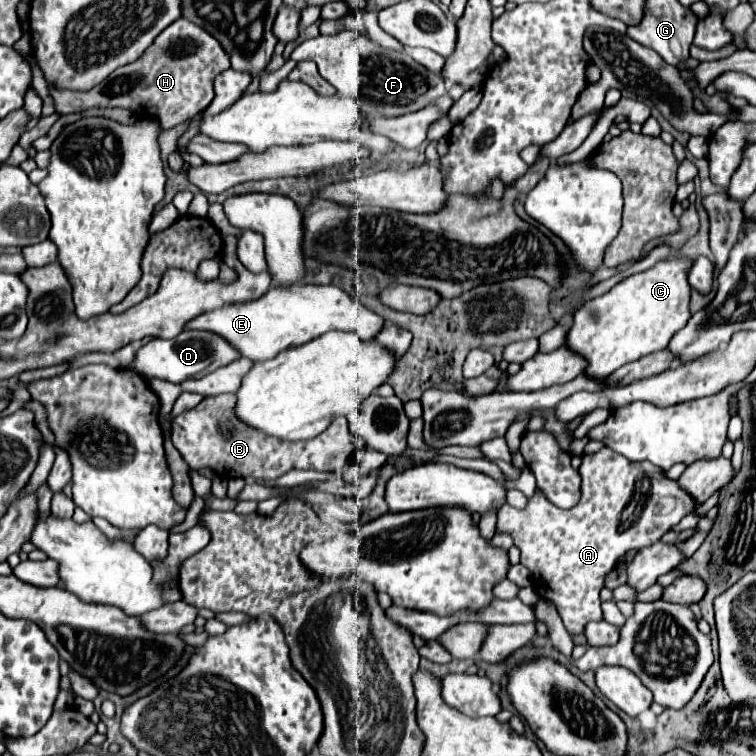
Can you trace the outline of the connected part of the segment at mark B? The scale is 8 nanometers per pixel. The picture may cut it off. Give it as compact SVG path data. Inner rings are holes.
M235 395L205 397L195 409L181 413L171 421L171 439L175 449L183 455L191 469L209 467L217 477L253 477L253 479L277 479L291 469L315 469L331 471L333 459L351 445L351 429L345 417L337 417L321 435L307 441L281 441L269 437L259 429L245 425L235 417Z

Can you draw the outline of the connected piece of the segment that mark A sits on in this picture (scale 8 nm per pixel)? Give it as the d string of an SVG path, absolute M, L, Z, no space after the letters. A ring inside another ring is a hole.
M605 447L593 455L583 455L581 463L581 499L571 509L557 509L539 489L529 499L527 509L517 511L505 505L497 515L495 533L507 533L513 537L513 545L521 551L521 563L533 575L533 587L541 599L551 601L569 633L583 633L587 621L601 621L601 601L599 591L605 587L605 577L615 569L617 561L631 549L641 549L659 541L667 531L671 531L685 515L693 513L695 503L677 481L665 479L661 469L655 469L649 461L629 463L627 457Z

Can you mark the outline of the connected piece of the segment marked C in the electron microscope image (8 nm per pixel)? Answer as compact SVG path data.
M667 257L657 261L651 269L631 275L617 283L609 293L585 303L569 329L567 345L589 361L589 377L609 377L627 361L637 361L643 355L661 351L671 337L689 321L691 287L687 273L691 267L687 257Z

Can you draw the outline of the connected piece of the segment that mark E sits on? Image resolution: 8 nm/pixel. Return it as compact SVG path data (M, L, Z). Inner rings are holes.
M291 285L291 287L271 287L259 299L245 303L231 303L211 313L201 313L187 321L185 329L199 329L219 333L229 345L233 345L241 357L251 361L267 361L285 349L299 347L327 331L353 331L359 337L373 339L383 327L383 317L363 307L359 301L349 297L345 291L333 285Z

